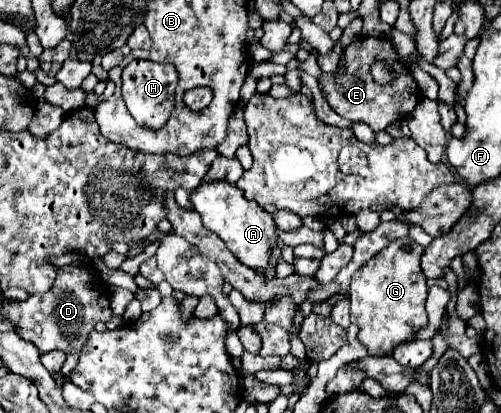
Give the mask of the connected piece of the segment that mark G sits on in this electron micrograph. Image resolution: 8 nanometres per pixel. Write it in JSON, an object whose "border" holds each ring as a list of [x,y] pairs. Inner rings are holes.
{"border":[[[403,237],[389,243],[387,249],[355,271],[349,285],[351,323],[359,327],[357,339],[367,349],[369,357],[391,355],[399,343],[413,339],[427,327],[427,283],[421,269],[421,255],[423,247],[419,247],[411,237]]]}

